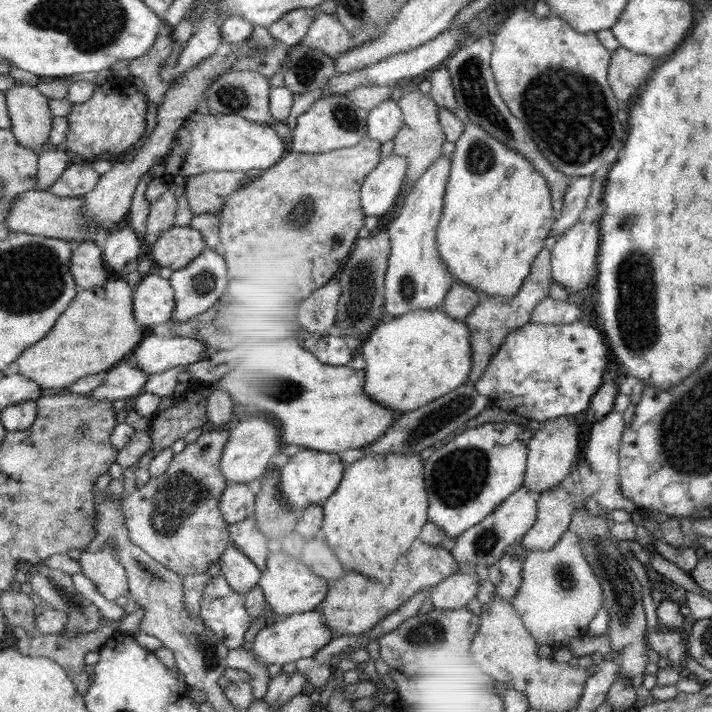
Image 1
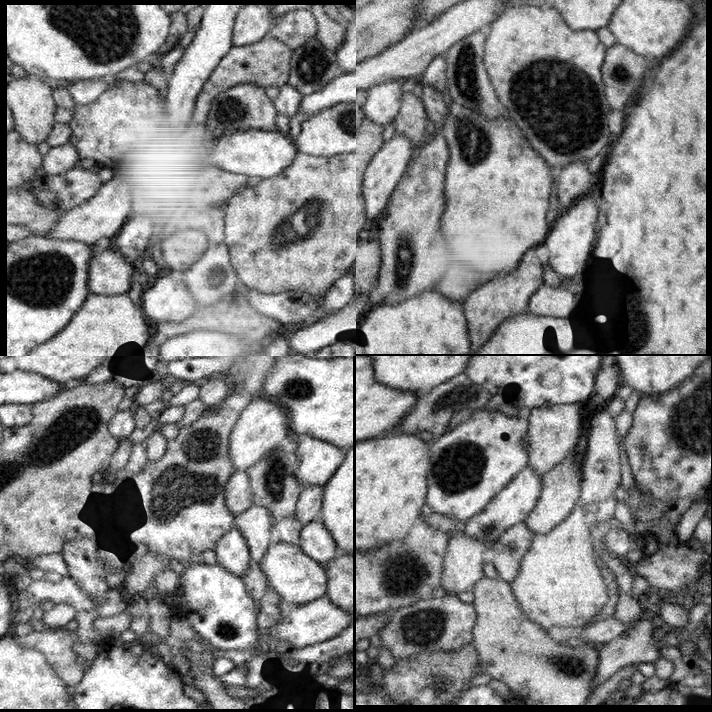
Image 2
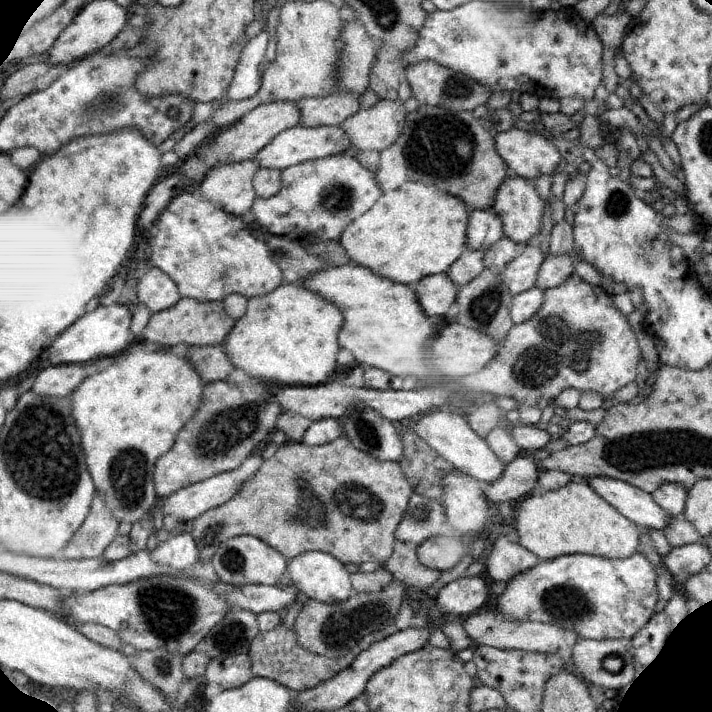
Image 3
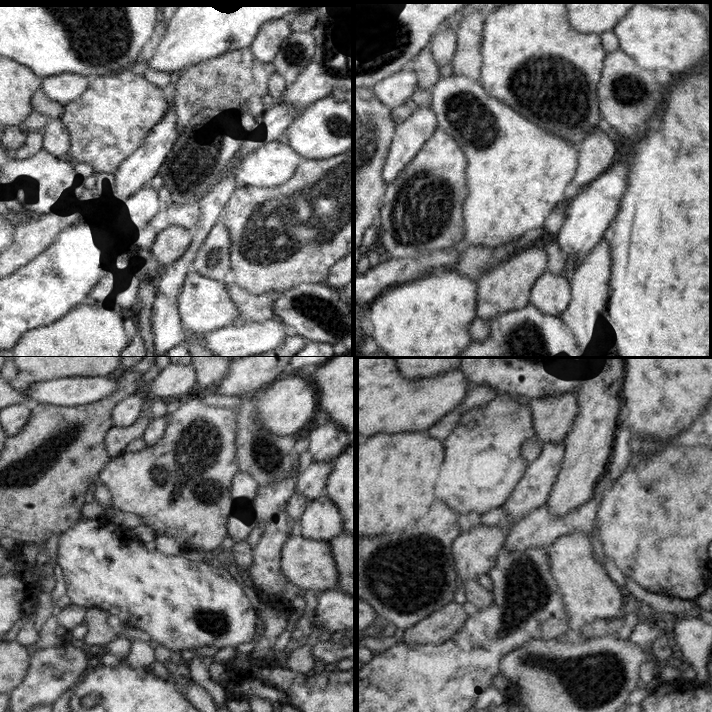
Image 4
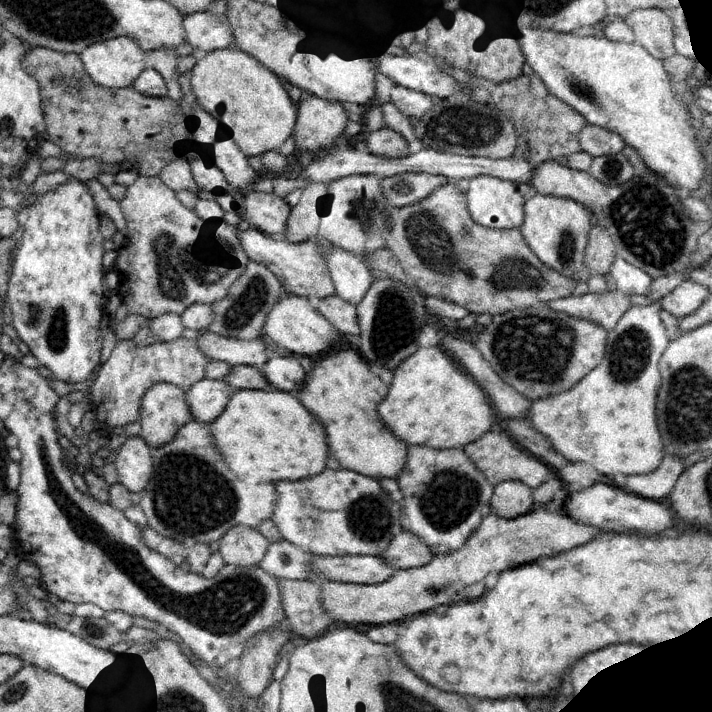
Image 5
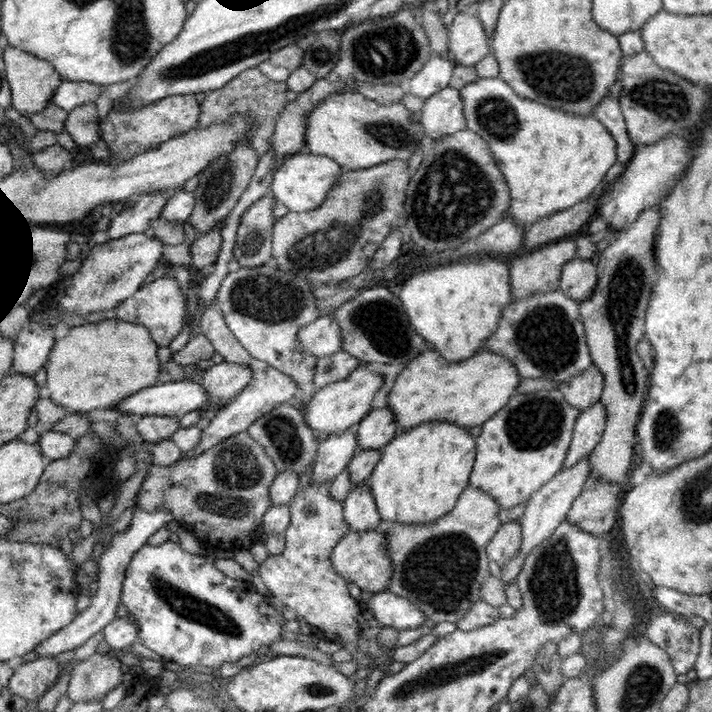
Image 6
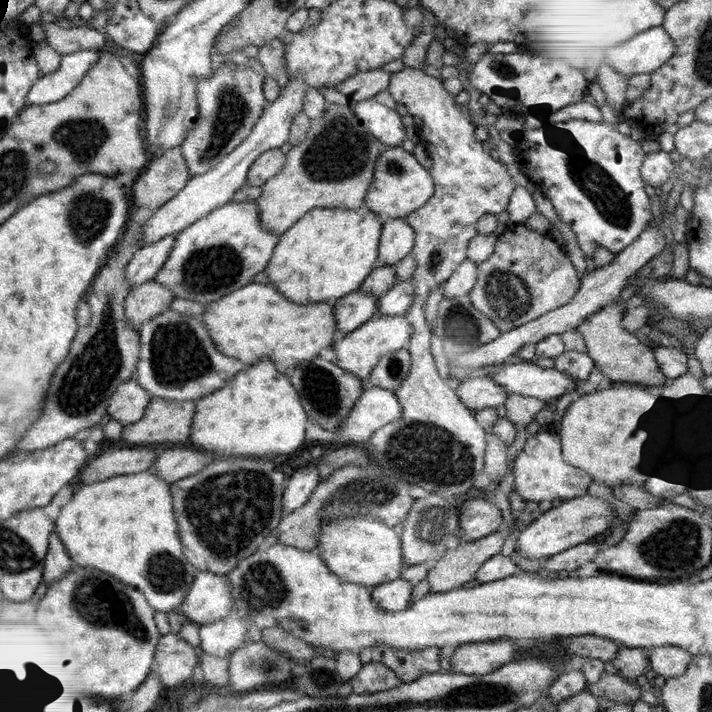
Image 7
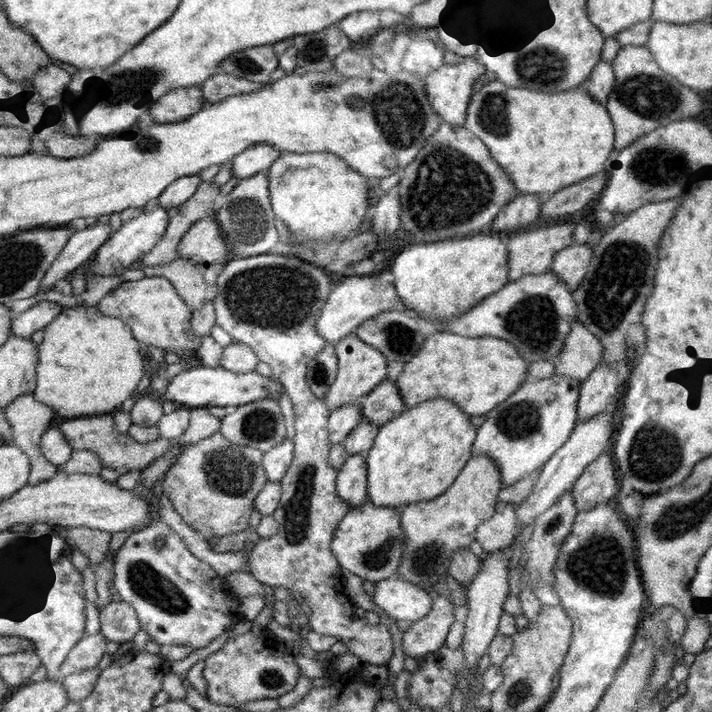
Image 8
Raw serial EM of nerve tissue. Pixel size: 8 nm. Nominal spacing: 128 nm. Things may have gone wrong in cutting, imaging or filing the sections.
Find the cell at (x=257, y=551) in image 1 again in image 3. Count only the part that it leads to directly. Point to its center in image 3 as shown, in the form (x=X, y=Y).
(x=518, y=274)

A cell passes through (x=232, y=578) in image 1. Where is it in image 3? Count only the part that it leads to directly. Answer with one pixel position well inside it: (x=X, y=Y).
(x=554, y=270)

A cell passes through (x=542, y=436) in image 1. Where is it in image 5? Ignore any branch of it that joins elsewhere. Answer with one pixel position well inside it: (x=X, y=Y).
(x=407, y=551)

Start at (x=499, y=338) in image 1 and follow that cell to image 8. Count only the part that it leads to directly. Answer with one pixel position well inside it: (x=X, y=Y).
(x=528, y=253)

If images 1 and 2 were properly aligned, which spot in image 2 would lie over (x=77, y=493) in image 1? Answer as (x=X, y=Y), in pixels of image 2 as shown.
(x=74, y=490)

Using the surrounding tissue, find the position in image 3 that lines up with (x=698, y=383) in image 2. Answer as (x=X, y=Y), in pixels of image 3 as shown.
(x=92, y=134)

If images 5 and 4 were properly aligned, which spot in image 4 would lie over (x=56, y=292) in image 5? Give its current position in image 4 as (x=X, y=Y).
(x=161, y=597)

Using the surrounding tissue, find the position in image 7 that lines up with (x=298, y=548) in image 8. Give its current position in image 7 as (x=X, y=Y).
(x=457, y=200)

